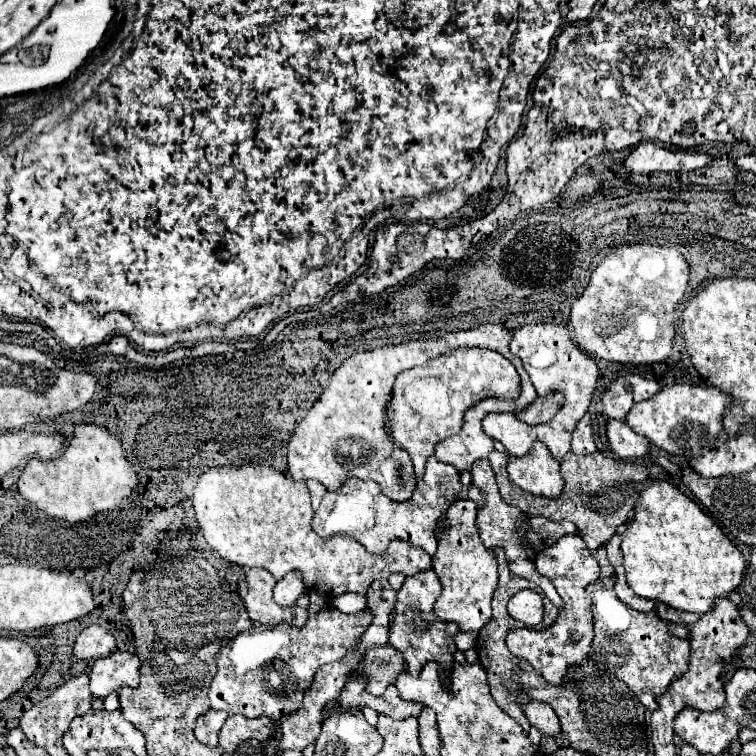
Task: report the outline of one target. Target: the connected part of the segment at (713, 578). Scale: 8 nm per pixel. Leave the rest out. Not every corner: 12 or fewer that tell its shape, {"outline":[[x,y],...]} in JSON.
{"outline":[[665,480],[639,500],[621,542],[641,598],[709,612],[745,558]]}

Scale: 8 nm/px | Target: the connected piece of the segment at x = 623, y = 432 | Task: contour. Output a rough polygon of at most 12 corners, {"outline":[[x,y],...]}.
{"outline":[[609,420],[609,448],[619,460],[641,460],[653,446],[625,422]]}

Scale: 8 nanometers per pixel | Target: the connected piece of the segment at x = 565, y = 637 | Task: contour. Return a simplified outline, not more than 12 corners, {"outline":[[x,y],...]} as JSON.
{"outline":[[579,534],[535,566],[565,606],[549,628],[513,628],[505,644],[549,684],[585,662],[593,640],[585,586],[599,564]]}

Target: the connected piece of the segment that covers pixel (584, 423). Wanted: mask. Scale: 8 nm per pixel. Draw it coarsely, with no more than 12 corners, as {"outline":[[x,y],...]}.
{"outline":[[589,412],[573,432],[571,452],[593,454],[595,440]]}

